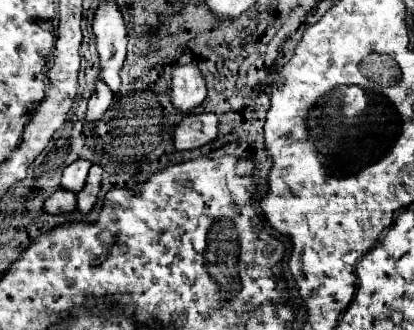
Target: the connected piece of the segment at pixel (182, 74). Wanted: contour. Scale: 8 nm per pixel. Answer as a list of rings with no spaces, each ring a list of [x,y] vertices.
[[[188,64],[172,72],[170,100],[176,110],[190,112],[196,106],[200,106],[204,98],[206,98],[206,86],[204,86],[204,78],[198,66]]]

